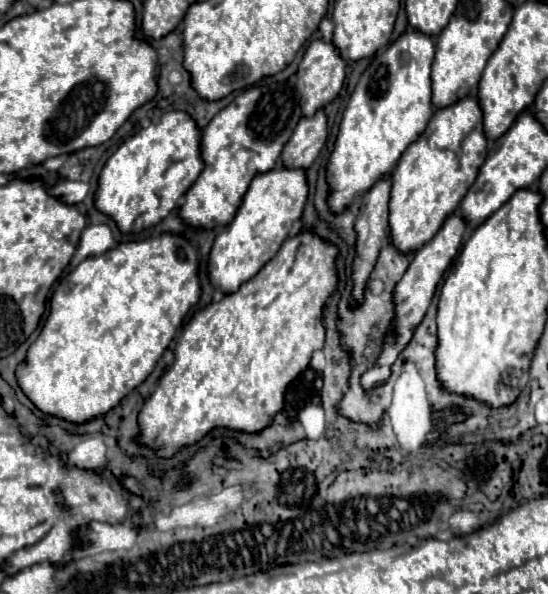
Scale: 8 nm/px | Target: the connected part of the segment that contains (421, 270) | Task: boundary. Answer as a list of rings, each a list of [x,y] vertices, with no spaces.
[[[454,214],[450,216],[444,226],[438,230],[438,234],[428,242],[424,244],[418,252],[414,252],[412,256],[412,262],[408,266],[408,270],[404,272],[402,280],[396,284],[394,292],[392,292],[392,302],[394,302],[394,318],[390,322],[390,328],[388,328],[388,334],[386,334],[386,340],[382,344],[382,350],[380,350],[380,356],[378,360],[374,362],[372,368],[368,368],[362,376],[360,376],[360,386],[364,392],[370,392],[374,388],[380,388],[386,384],[386,380],[390,378],[392,374],[392,364],[398,360],[398,356],[402,354],[402,350],[408,346],[408,342],[412,340],[414,336],[414,330],[416,326],[422,322],[428,306],[430,306],[430,300],[436,292],[436,286],[438,282],[442,280],[446,268],[450,266],[450,262],[454,260],[456,252],[458,252],[458,246],[462,242],[462,236],[464,236],[464,230],[466,230],[466,222],[460,218],[460,214]]]

